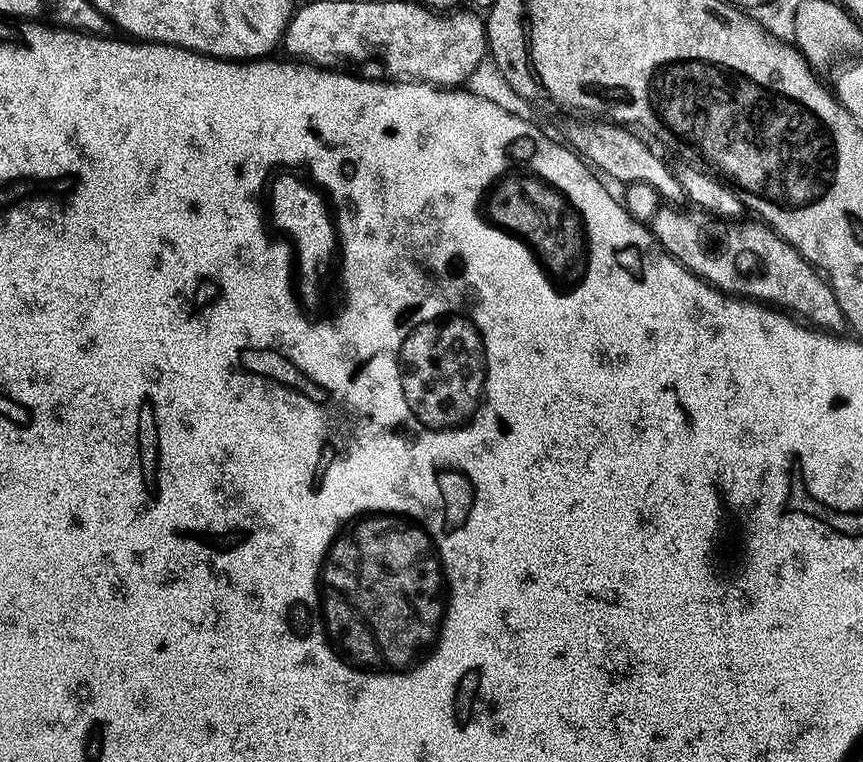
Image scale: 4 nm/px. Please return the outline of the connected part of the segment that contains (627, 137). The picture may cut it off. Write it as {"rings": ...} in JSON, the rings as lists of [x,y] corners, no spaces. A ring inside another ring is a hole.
{"rings":[[[611,122],[592,123],[596,124],[566,125],[563,139],[597,173],[603,174],[609,181],[621,180],[621,185],[624,186],[634,182],[646,182],[650,186],[654,186],[654,190],[660,195],[661,201],[664,202],[680,202],[680,200],[685,199],[684,191],[678,182],[675,171],[671,167],[668,169],[664,165],[663,158],[655,152],[657,149],[647,139],[644,139],[645,141],[639,140],[636,137],[639,135],[628,126],[617,126]]]}

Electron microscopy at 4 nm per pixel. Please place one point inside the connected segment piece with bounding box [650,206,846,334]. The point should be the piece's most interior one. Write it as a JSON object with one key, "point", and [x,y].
{"point":[751,261]}

